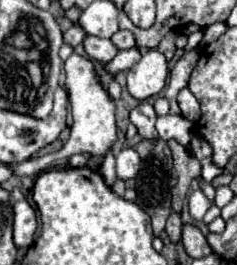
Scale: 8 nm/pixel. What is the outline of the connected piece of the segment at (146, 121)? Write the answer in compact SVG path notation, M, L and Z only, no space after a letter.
M142 103L138 105L136 109L132 109L130 113L130 121L138 127L138 133L146 139L156 139L158 133L156 133L156 111L152 107L152 103Z

